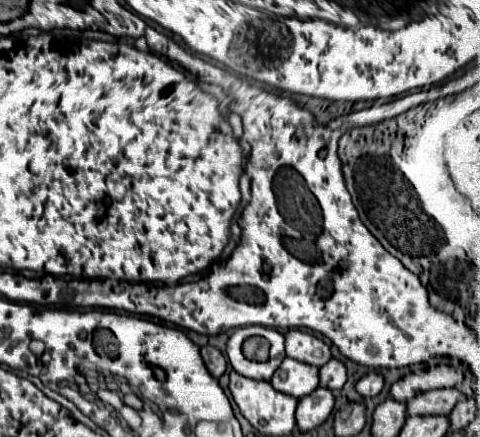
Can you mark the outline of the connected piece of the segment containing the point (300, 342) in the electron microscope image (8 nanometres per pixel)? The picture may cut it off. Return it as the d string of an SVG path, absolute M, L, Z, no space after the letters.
M290 330L286 334L286 356L316 368L322 368L332 358L328 344L302 330Z

